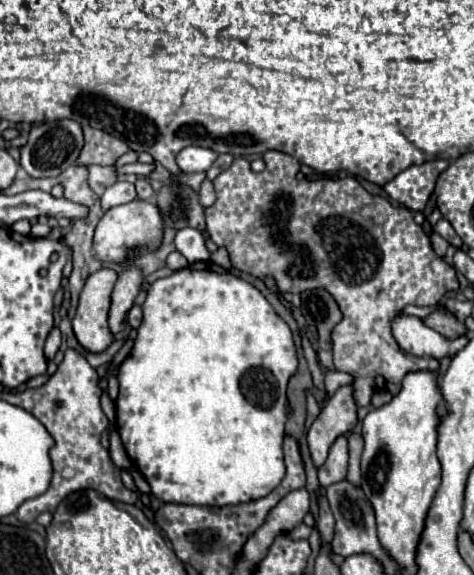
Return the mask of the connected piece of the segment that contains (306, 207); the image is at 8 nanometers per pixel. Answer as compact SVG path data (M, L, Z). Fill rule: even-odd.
M270 150L266 152L264 156L264 162L266 162L266 168L264 172L252 172L250 170L250 162L244 160L244 158L236 158L232 162L232 166L228 170L224 170L222 174L216 176L214 180L214 190L216 190L216 202L206 210L206 224L208 224L208 232L210 232L210 238L220 246L224 244L230 252L230 260L232 260L232 266L236 266L238 270L242 272L248 272L252 276L258 276L258 278L264 278L264 276L274 276L276 282L278 282L278 288L280 292L304 292L304 290L312 290L312 288L326 288L334 300L338 302L340 310L342 310L342 322L332 330L332 352L334 352L334 366L336 370L342 370L342 372L350 372L354 374L354 398L356 398L356 404L358 406L370 406L370 398L374 394L376 388L382 388L382 390L388 390L390 394L398 394L398 390L402 390L402 378L410 372L418 372L418 370L432 370L436 372L440 368L440 362L436 358L418 358L418 356L412 356L412 354L406 354L398 342L394 342L394 336L390 334L390 322L394 322L394 318L402 312L404 306L408 304L414 304L414 306L436 306L440 302L440 298L450 292L450 290L456 290L458 288L458 280L456 280L456 272L452 266L448 266L442 258L438 258L432 250L432 244L430 244L430 238L424 234L424 230L414 222L414 216L408 208L404 206L398 206L394 208L386 198L380 198L380 196L372 196L368 194L354 176L346 176L346 178L340 178L340 180L330 180L330 178L322 178L322 180L300 180L296 178L298 174L298 160L292 158L290 154L284 154L284 152L278 152L278 150ZM373 202L382 202L386 212L388 212L388 220L383 224L369 224L368 221L361 215L362 206L366 204L372 204Z

